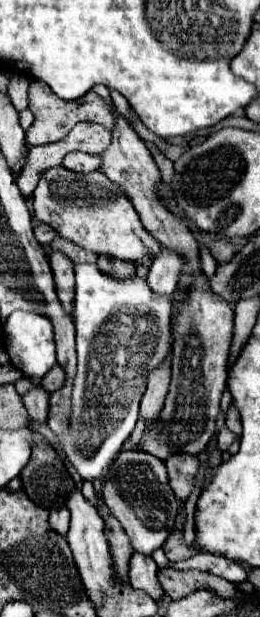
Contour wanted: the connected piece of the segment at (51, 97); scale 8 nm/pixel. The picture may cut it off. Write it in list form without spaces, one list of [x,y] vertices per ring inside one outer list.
[[[33,80],[29,86],[29,110],[35,116],[35,122],[25,132],[25,140],[31,146],[63,140],[77,122],[97,122],[97,124],[105,126],[107,130],[115,128],[115,116],[111,114],[111,108],[107,108],[107,102],[103,102],[103,98],[99,98],[95,92],[87,92],[85,96],[81,96],[77,100],[61,100],[47,88],[47,84],[43,84],[39,80]]]

